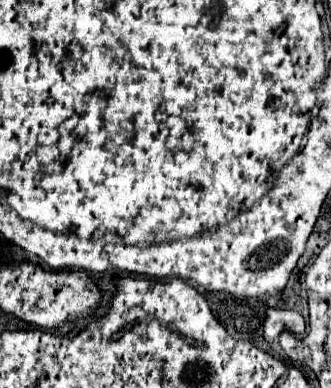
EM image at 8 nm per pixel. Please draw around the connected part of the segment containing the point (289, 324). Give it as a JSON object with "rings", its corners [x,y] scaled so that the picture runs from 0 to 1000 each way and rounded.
{"rings":[[[807,796],[807,822],[801,822],[801,879],[825,884],[855,853],[909,863],[921,853],[921,822],[909,807],[879,802],[879,796]]]}

